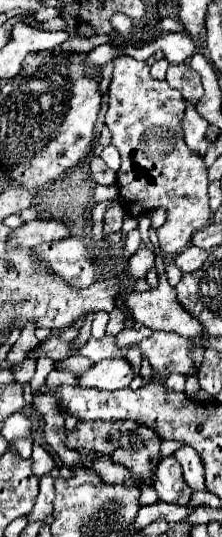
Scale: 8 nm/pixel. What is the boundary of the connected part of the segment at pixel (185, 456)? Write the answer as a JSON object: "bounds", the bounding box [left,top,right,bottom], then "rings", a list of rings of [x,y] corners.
{"bounds":[175,445,205,491],"rings":[[[185,445],[183,449],[179,449],[175,453],[175,457],[179,457],[179,463],[183,467],[183,477],[185,477],[187,485],[193,491],[205,491],[205,469],[203,469],[203,461],[195,453],[195,449]]]}

